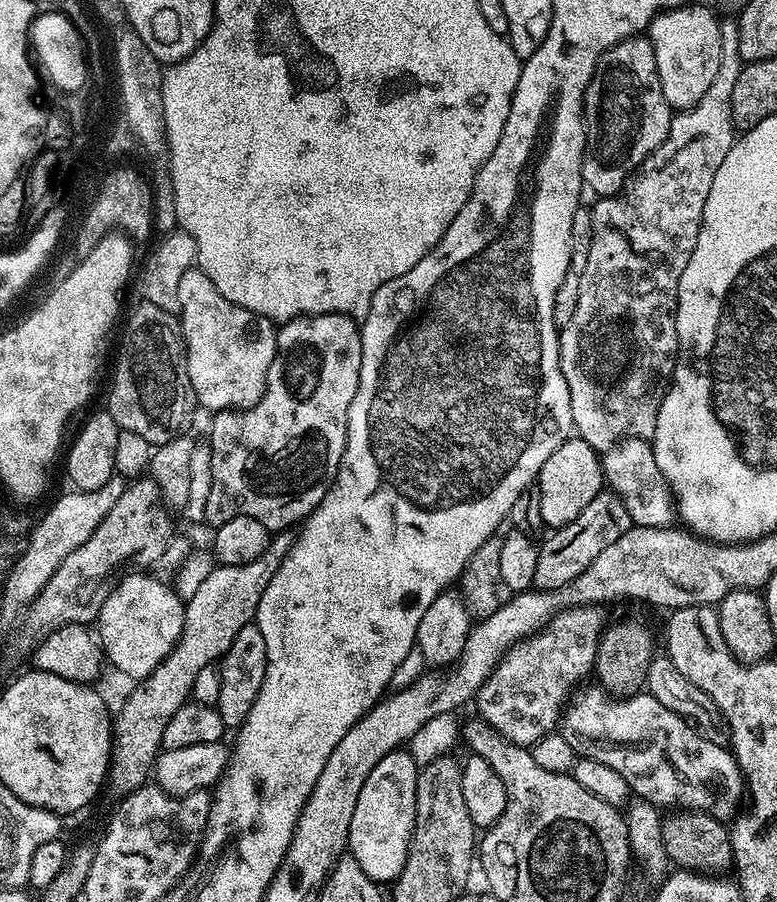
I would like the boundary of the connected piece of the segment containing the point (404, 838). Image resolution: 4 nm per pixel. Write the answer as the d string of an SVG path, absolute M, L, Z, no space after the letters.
M396 749L374 766L359 791L350 820L347 849L366 876L376 883L395 883L405 868L416 821L419 769L409 751Z

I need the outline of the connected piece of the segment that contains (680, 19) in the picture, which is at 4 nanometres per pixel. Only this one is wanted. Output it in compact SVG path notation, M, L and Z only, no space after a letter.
M681 3L679 8L666 8L656 13L646 29L646 38L654 50L662 94L674 110L694 106L706 94L714 74L718 74L718 58L722 58L720 20L700 4Z

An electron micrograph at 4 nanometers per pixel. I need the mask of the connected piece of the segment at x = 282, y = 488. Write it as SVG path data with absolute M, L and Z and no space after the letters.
M324 314L322 316L300 316L297 320L290 320L279 325L276 333L276 357L268 371L264 396L260 403L249 410L229 410L217 412L212 419L212 447L213 485L210 489L210 498L206 503L205 518L209 525L219 526L230 522L230 518L249 516L258 518L262 526L268 528L269 533L275 534L281 530L291 529L291 524L299 525L307 520L308 515L319 506L322 498L332 489L336 482L338 470L344 462L344 451L348 441L348 411L350 402L354 402L354 394L358 390L358 378L362 370L362 338L360 324L350 316L340 314Z

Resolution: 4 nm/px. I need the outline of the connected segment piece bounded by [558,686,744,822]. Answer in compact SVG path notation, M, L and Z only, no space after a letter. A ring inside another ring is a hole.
M593 686L588 696L596 700L596 713L592 720L584 717L588 712L588 700L580 696L576 704L567 705L558 725L560 735L570 742L577 757L585 756L594 758L594 762L606 762L610 770L618 770L618 774L626 778L629 789L637 797L657 806L672 804L668 806L679 805L684 810L712 810L716 804L714 816L721 822L731 821L737 815L736 803L742 800L743 781L736 757L723 743L715 744L702 738L695 728L666 710L666 706L662 706L662 702L653 696L637 694L613 698L599 686ZM600 738L628 744L626 760L619 760L618 750L622 748L604 748L608 744L602 744ZM628 750L636 750L636 753ZM628 754L632 754L632 758L628 758Z

